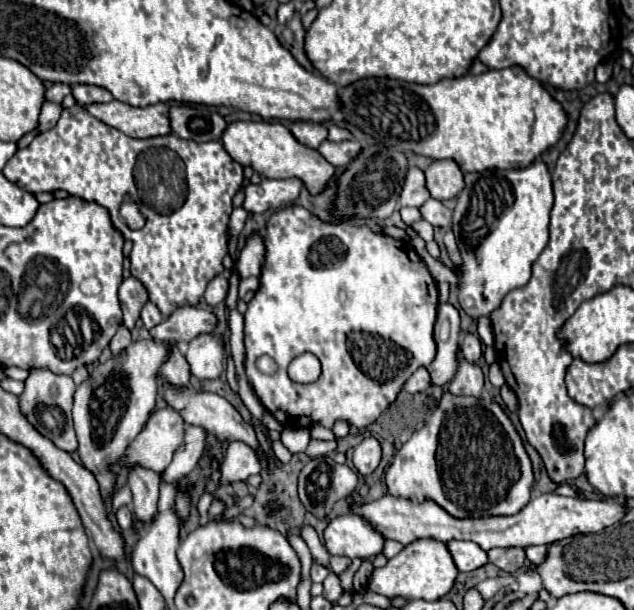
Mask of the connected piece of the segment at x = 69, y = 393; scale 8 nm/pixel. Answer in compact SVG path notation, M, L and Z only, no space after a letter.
M29 369L25 389L19 395L19 409L27 421L63 451L77 451L77 437L73 427L72 407L76 384L69 375L55 375L49 369Z

